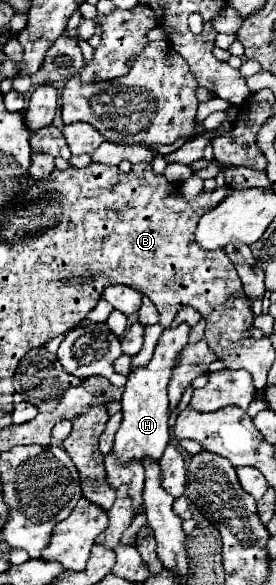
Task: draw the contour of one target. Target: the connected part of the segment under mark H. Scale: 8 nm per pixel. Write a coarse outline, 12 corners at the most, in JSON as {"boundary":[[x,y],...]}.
{"boundary":[[188,324],[168,328],[148,366],[128,376],[120,464],[158,462],[168,446],[166,386],[188,342]]}

